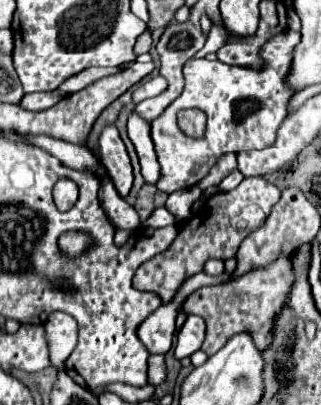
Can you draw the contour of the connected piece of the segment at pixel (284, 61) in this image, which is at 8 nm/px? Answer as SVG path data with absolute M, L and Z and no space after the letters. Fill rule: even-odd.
M291 29L271 37L259 51L263 59L261 69L245 69L197 57L191 57L183 65L183 93L151 123L151 139L161 165L161 179L157 183L159 191L173 193L197 185L225 153L265 149L273 145L277 129L287 117L287 103L293 95L285 89L285 75L289 71L291 51L299 43L299 37L301 33ZM189 107L197 107L207 113L207 131L203 139L187 137L177 127L177 111Z

